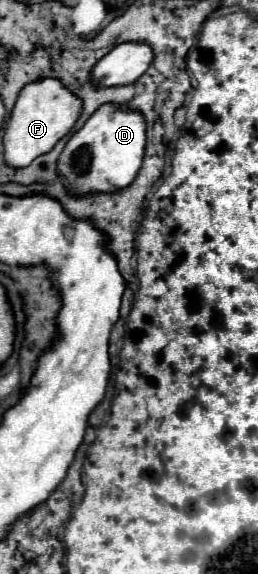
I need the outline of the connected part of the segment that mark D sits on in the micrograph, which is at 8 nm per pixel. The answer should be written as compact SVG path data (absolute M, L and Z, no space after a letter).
M116 103L100 105L88 121L78 129L66 143L60 159L58 171L66 177L68 189L72 193L94 193L94 191L116 191L128 187L144 157L146 147L146 119L140 111L122 107Z

